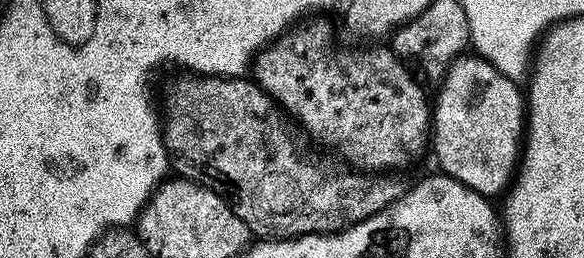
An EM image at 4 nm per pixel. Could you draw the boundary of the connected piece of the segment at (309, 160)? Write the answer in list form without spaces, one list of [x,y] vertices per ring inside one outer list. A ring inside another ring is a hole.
[[[190,76],[187,79],[187,82],[175,84],[174,103],[164,114],[164,141],[169,165],[175,175],[188,182],[199,183],[208,190],[215,190],[227,199],[234,214],[244,220],[251,235],[262,240],[277,240],[298,238],[301,234],[328,234],[345,230],[353,223],[370,218],[375,211],[390,205],[403,193],[404,186],[394,178],[369,178],[366,174],[353,174],[321,158],[310,147],[311,139],[303,133],[299,123],[292,120],[291,115],[285,113],[281,105],[249,77]],[[293,198],[298,203],[286,206]]]

